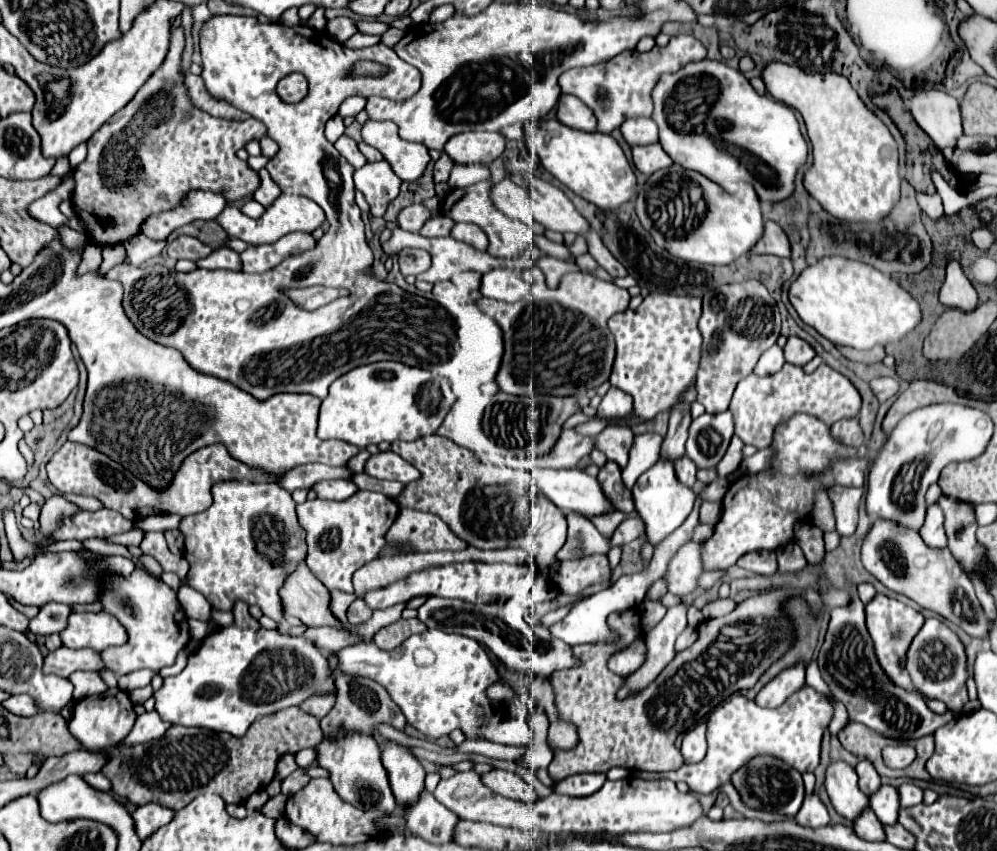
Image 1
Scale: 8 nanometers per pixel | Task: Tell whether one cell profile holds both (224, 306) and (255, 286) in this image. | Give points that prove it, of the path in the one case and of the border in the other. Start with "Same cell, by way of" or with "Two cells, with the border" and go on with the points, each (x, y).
Same cell, by way of (222, 304)

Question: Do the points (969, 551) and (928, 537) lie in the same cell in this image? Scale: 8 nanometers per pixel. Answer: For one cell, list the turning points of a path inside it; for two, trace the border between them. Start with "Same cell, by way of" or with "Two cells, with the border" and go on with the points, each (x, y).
Two cells, with the border (936, 504), (941, 508), (941, 511), (944, 515), (944, 528), (948, 539), (948, 548)

